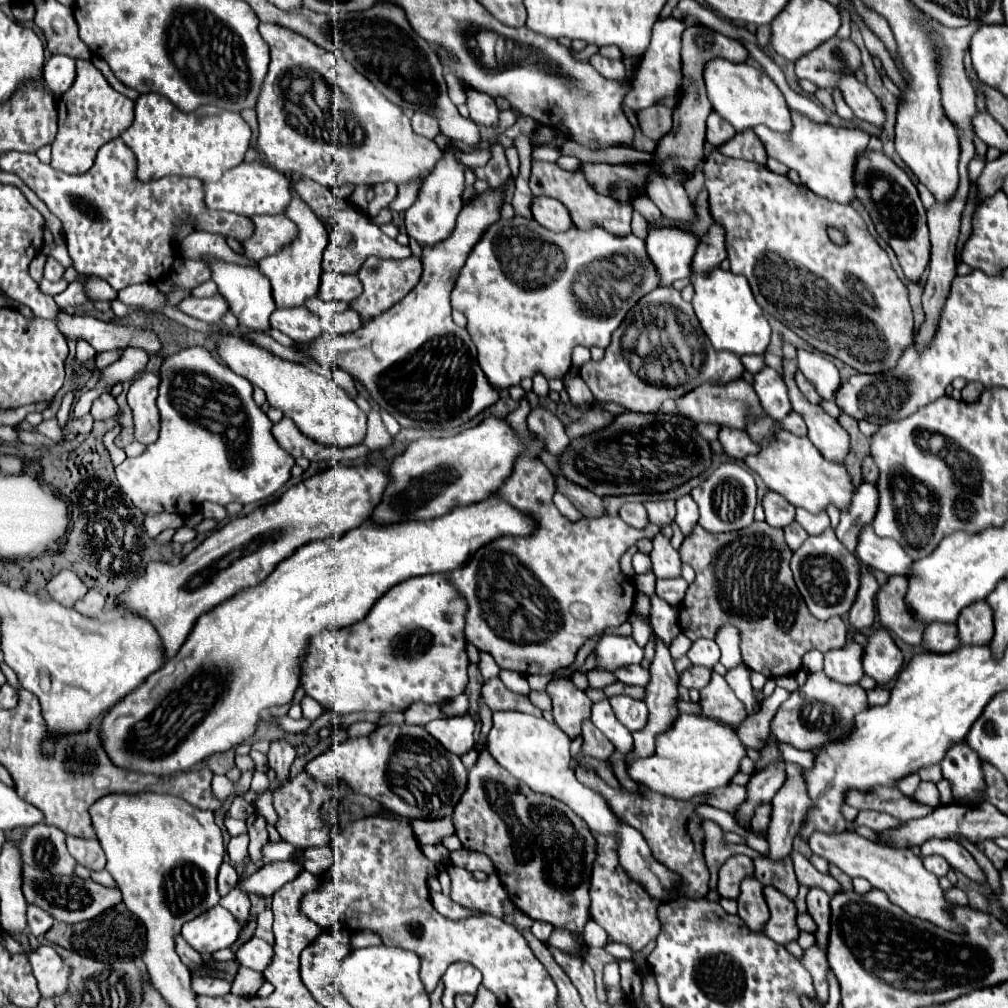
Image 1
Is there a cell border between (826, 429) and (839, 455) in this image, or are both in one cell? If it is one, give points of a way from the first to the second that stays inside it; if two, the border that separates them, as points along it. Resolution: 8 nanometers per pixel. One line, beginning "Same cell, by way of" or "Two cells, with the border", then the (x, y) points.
Same cell, by way of (834, 442)

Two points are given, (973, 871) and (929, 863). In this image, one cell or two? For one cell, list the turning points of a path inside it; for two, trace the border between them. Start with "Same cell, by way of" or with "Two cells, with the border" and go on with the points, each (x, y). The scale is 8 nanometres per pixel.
Two cells, with the border (923, 858), (930, 855), (941, 855), (951, 865), (952, 871)

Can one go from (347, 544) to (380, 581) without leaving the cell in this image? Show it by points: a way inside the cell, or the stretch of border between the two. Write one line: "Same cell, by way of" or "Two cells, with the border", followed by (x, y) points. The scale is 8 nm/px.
Same cell, by way of (362, 545), (369, 557), (370, 578)

